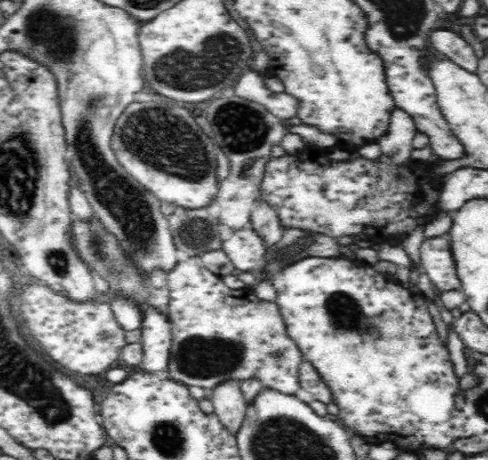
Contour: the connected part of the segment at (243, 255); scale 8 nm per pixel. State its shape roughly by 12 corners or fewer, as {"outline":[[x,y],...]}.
{"outline":[[249,223],[222,249],[240,273],[260,268],[267,247]]}

